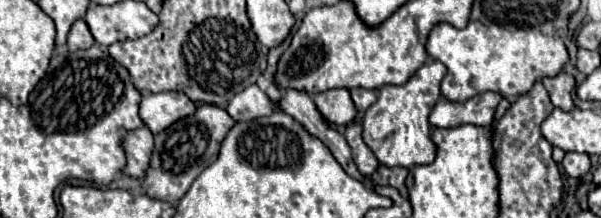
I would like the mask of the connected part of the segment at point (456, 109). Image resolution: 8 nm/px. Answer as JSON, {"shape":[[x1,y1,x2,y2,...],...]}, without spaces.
{"shape":[[493,91,479,93,471,99,467,99,465,103,457,103,457,101,449,101,449,99,441,97,431,111,429,123,433,127,457,127,457,125,465,125,465,123,489,127,489,125,493,125,495,109,497,109,499,101,501,101,501,95,493,93]]}

